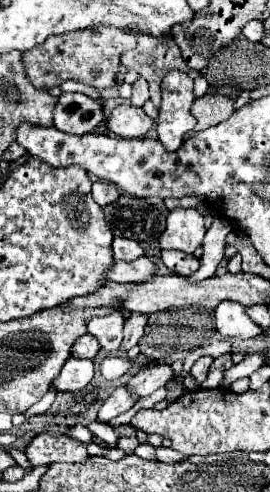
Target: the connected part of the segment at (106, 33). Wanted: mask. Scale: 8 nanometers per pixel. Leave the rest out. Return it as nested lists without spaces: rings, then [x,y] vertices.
[[[94,26],[88,30],[78,30],[74,34],[50,36],[42,46],[26,50],[22,54],[22,62],[26,66],[26,76],[38,90],[52,90],[66,80],[76,80],[94,88],[110,88],[122,80],[120,56],[126,50],[132,50],[134,44],[136,36],[126,30]]]

